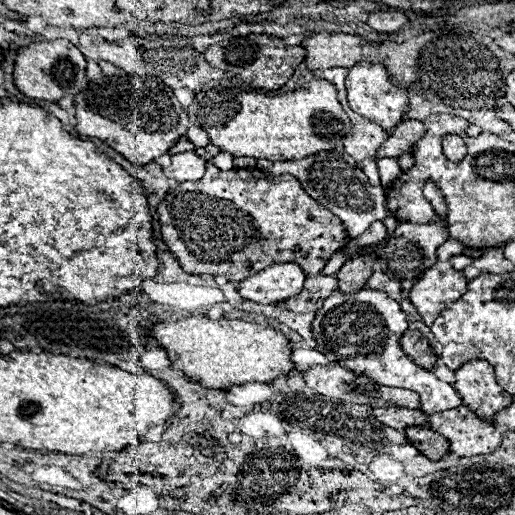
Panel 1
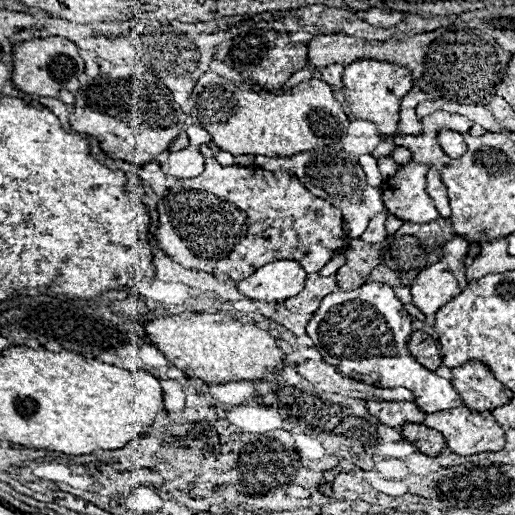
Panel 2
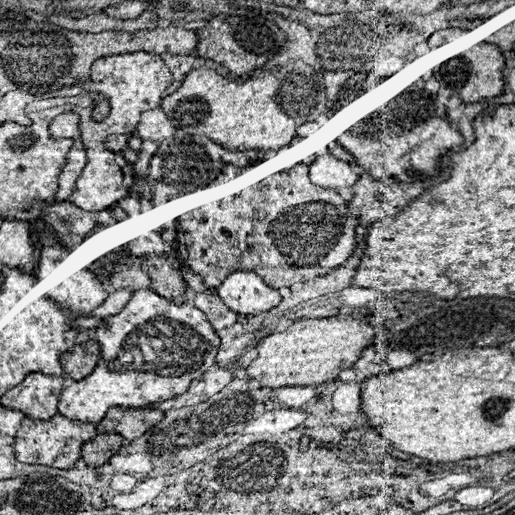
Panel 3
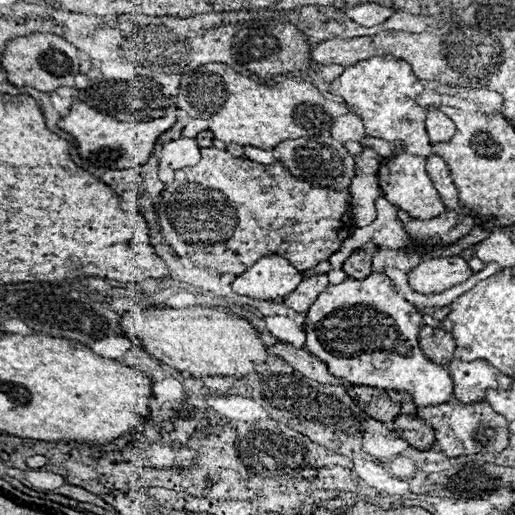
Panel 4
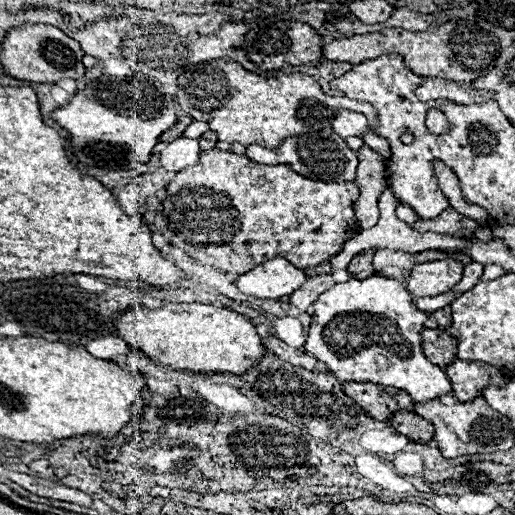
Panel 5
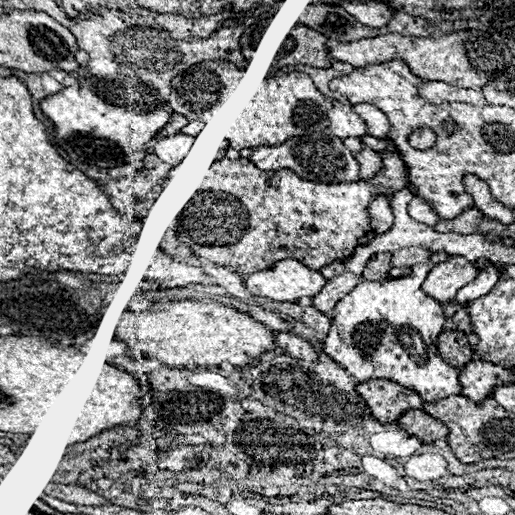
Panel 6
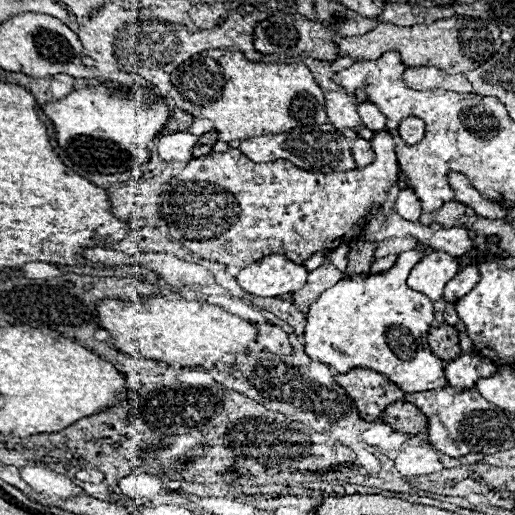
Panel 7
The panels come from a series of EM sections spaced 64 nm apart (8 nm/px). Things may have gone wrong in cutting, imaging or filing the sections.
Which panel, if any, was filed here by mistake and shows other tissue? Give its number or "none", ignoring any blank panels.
none

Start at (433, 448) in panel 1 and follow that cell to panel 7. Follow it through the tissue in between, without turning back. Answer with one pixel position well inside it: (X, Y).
(404, 418)

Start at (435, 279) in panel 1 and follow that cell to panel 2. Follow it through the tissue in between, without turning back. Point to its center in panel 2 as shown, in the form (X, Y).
(435, 288)

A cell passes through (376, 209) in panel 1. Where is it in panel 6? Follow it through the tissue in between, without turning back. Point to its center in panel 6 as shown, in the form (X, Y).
(320, 158)

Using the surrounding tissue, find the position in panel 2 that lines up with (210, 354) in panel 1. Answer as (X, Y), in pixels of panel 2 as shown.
(210, 354)

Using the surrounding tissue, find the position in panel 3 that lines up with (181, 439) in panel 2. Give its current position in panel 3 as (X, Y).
(339, 444)

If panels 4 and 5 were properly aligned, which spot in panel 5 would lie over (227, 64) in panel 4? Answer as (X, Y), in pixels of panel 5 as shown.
(232, 65)

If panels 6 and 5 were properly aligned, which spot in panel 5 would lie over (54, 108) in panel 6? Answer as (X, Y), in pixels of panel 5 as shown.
(61, 115)

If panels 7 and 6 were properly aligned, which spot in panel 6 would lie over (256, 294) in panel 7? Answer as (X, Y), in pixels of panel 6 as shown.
(270, 296)

